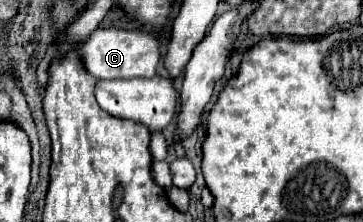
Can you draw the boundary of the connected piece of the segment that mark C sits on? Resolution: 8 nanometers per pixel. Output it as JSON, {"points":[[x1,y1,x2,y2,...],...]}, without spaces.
{"points":[[94,29,78,49,84,69,96,79,134,79,154,77,160,61,158,41,150,33,124,31,124,29]]}

